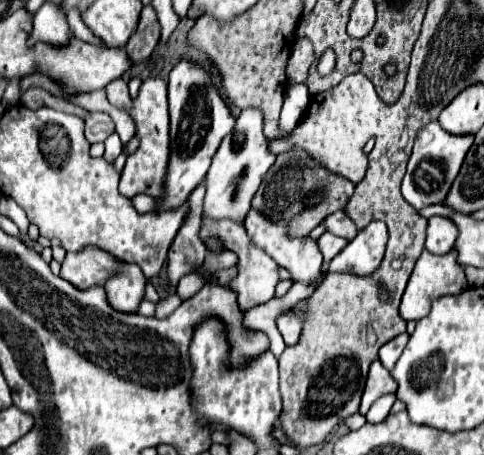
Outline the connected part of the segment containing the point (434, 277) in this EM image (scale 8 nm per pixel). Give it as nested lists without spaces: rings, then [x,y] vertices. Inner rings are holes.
[[[455,248],[449,250],[447,254],[443,256],[435,256],[431,254],[429,250],[425,250],[417,264],[415,264],[415,270],[407,282],[407,288],[405,288],[405,294],[403,294],[403,300],[401,300],[401,316],[409,322],[409,320],[421,320],[423,316],[429,314],[429,306],[435,298],[439,296],[445,296],[445,294],[459,294],[467,288],[467,280],[465,280],[465,272],[463,268],[459,266],[459,262],[455,262]]]

